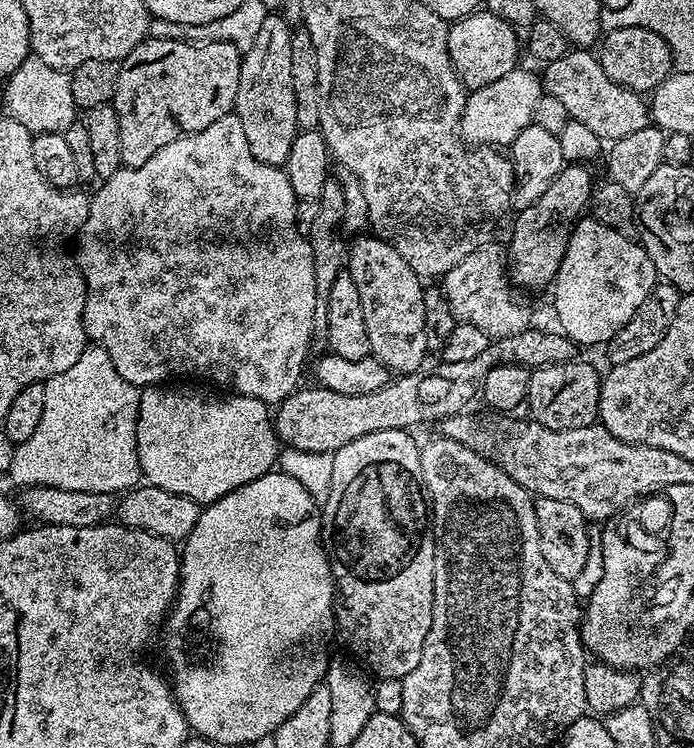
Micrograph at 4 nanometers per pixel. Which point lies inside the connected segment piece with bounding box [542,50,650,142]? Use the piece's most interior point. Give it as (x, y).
(612, 110)

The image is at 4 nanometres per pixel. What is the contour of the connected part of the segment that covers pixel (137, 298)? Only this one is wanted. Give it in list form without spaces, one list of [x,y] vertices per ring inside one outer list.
[[[229,114],[210,122],[197,132],[189,132],[174,142],[162,146],[154,158],[146,158],[137,168],[120,167],[111,178],[99,185],[96,196],[91,197],[88,217],[80,228],[78,237],[78,263],[84,276],[88,293],[84,299],[84,329],[89,341],[110,354],[114,370],[137,388],[160,386],[171,376],[201,376],[213,380],[213,385],[231,390],[237,396],[258,398],[269,406],[279,405],[288,395],[301,387],[300,375],[304,372],[304,362],[312,348],[312,335],[316,332],[318,321],[318,293],[316,290],[316,271],[312,248],[308,245],[307,235],[297,221],[297,199],[290,186],[290,178],[283,167],[264,164],[246,146],[240,117]]]

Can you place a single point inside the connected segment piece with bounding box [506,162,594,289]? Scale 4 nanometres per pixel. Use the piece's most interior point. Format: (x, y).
(541, 232)

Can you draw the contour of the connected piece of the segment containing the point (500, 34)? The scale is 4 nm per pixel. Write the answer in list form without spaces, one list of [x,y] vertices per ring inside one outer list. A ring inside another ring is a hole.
[[[477,10],[470,13],[469,16],[463,16],[460,20],[455,21],[448,31],[448,50],[452,53],[452,61],[456,65],[461,77],[469,85],[479,86],[481,84],[489,84],[490,82],[498,82],[498,78],[502,78],[502,74],[510,74],[510,70],[514,70],[518,66],[516,60],[522,56],[522,40],[516,37],[517,29],[509,20],[489,10]]]

